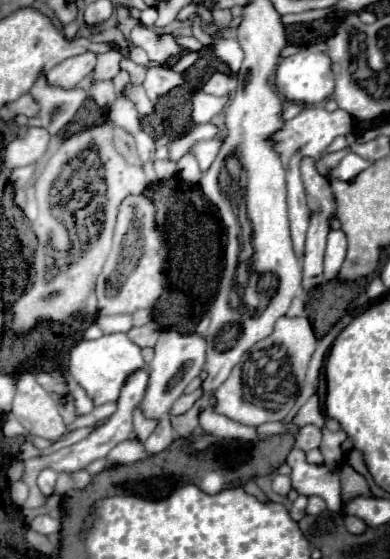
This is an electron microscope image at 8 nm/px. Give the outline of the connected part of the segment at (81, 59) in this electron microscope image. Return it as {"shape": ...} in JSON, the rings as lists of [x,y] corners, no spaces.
{"shape":[[[86,51],[76,57],[68,57],[64,63],[58,63],[54,69],[48,71],[48,81],[60,87],[76,87],[82,83],[84,77],[90,77],[96,65],[96,53]]]}

